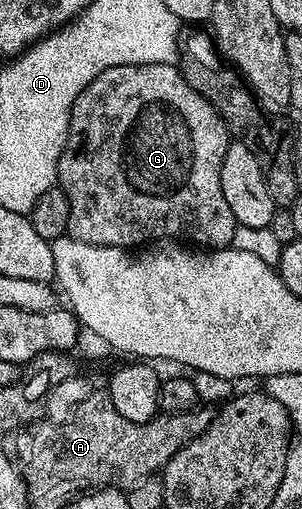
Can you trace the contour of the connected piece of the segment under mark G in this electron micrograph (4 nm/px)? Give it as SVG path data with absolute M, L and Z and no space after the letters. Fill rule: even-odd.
M151 63L150 65L118 65L114 69L106 69L78 93L78 101L74 101L70 113L70 129L66 137L66 145L62 149L62 157L58 161L56 178L58 185L66 193L70 201L70 225L68 234L73 239L89 243L95 247L122 247L125 249L144 245L147 239L156 241L187 241L204 249L224 249L232 242L238 226L234 213L230 213L230 205L226 205L226 197L222 197L222 161L226 157L226 149L230 142L230 132L220 112L214 109L202 93L198 93L185 80L179 66L170 63Z

